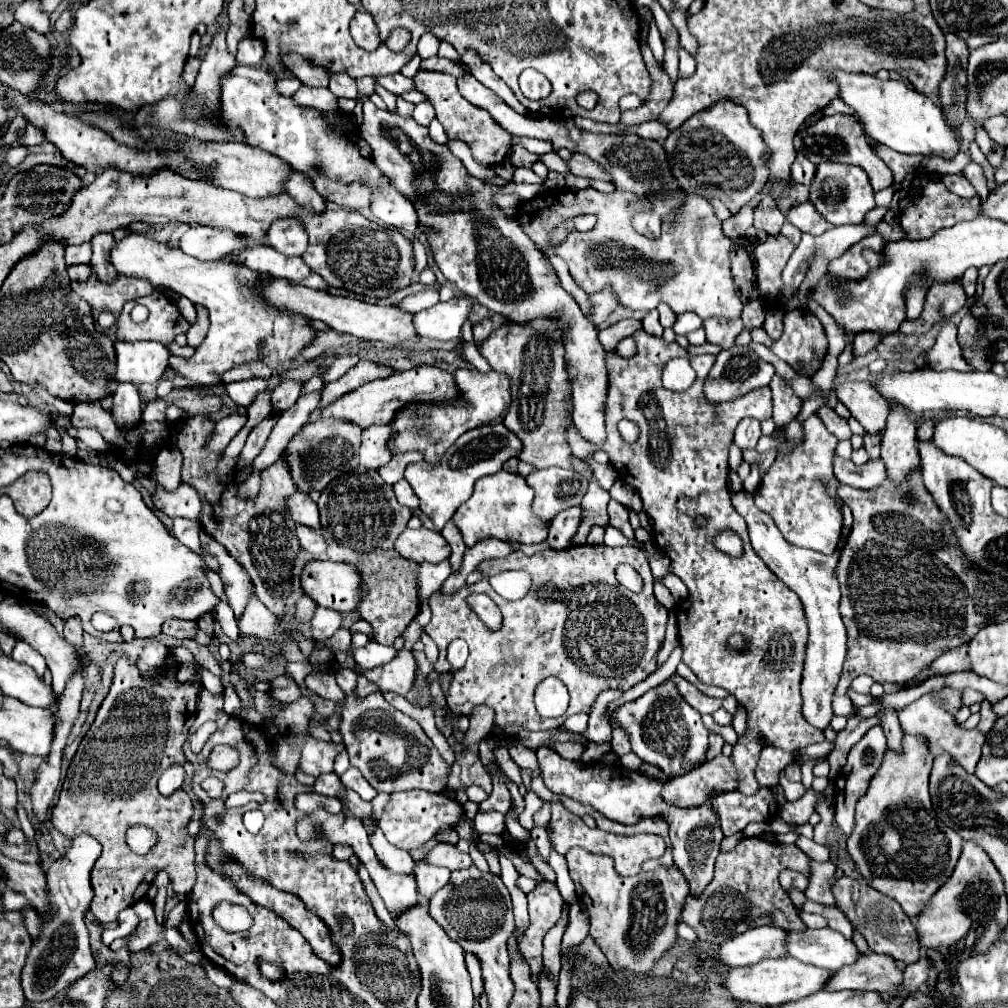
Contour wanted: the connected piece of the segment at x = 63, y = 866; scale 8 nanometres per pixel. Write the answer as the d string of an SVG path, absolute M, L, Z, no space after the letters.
M80 834L72 840L72 846L66 850L66 854L60 856L60 860L54 862L46 872L48 896L56 912L52 916L44 916L44 934L32 946L22 970L22 988L28 1002L50 1000L70 982L84 978L98 968L88 946L88 930L84 926L84 912L88 910L94 896L90 886L90 872L98 856L100 842L88 834Z

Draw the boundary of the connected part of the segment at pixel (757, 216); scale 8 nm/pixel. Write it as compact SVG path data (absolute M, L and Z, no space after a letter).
M762 192L760 196L762 196L760 204L754 208L754 228L776 236L776 234L780 234L780 228L784 224L784 214L776 208L770 194Z

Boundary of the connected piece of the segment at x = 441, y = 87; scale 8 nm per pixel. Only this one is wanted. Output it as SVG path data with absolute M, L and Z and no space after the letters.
M420 70L414 76L414 82L416 82L416 90L426 94L428 100L432 102L432 106L436 108L436 118L444 126L446 134L450 138L464 140L472 148L472 154L480 164L494 166L494 164L500 164L506 158L506 154L512 148L512 136L508 132L504 132L504 128L500 128L500 124L496 124L496 120L492 120L492 116L488 112L476 108L474 104L466 102L460 96L460 92L456 88L456 78L452 78L448 74Z

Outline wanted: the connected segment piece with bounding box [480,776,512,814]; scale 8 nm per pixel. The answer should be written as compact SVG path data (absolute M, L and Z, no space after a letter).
M491 776L493 789L491 794L480 802L480 810L484 812L500 812L500 814L508 814L511 808L512 799L506 786L498 780L497 776Z

